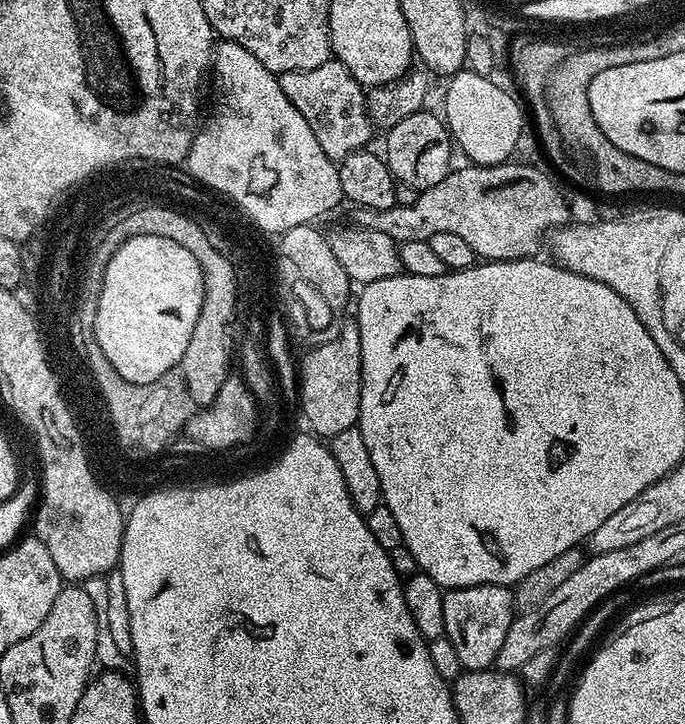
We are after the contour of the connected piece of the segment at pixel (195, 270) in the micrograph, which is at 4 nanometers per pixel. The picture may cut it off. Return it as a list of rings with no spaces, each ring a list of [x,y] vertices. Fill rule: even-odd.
[[[130,238],[112,253],[104,271],[102,294],[98,298],[98,314],[94,322],[98,346],[126,382],[154,382],[162,378],[162,374],[173,371],[186,354],[190,334],[194,334],[194,326],[202,310],[203,297],[202,270],[190,250],[169,242],[167,238]]]

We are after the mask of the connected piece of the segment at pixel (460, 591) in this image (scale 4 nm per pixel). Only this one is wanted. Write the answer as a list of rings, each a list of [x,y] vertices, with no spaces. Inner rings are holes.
[[[502,584],[449,588],[444,592],[442,611],[445,622],[444,636],[448,638],[451,646],[454,646],[461,669],[470,672],[482,672],[491,669],[498,658],[498,650],[502,650],[502,642],[506,639],[506,630],[510,630],[514,619],[513,589]]]

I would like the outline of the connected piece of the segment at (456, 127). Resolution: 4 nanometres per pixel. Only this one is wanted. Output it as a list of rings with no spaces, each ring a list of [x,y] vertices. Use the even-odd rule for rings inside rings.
[[[461,70],[456,73],[455,76],[451,77],[447,81],[448,89],[444,92],[444,112],[442,111],[442,119],[445,124],[448,125],[449,132],[452,133],[452,139],[454,141],[455,147],[457,149],[460,148],[462,151],[465,152],[466,155],[469,156],[471,163],[473,165],[479,166],[481,164],[506,164],[509,163],[513,159],[512,151],[515,150],[516,147],[520,144],[520,135],[524,132],[524,116],[526,120],[526,112],[523,108],[520,109],[520,104],[518,101],[515,100],[514,97],[511,96],[510,93],[507,92],[504,88],[499,88],[498,85],[495,84],[495,79],[489,78],[487,76],[483,76],[482,74],[474,74],[473,72],[469,72],[467,70]]]

